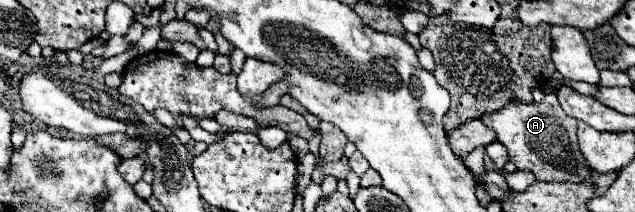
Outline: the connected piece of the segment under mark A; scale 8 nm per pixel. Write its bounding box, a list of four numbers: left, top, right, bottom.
[482,93,590,181]

